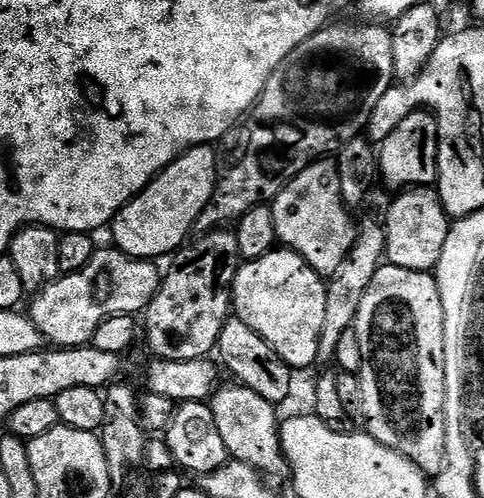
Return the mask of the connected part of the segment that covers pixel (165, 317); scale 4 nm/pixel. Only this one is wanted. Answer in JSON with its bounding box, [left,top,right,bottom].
[145,228,241,362]

